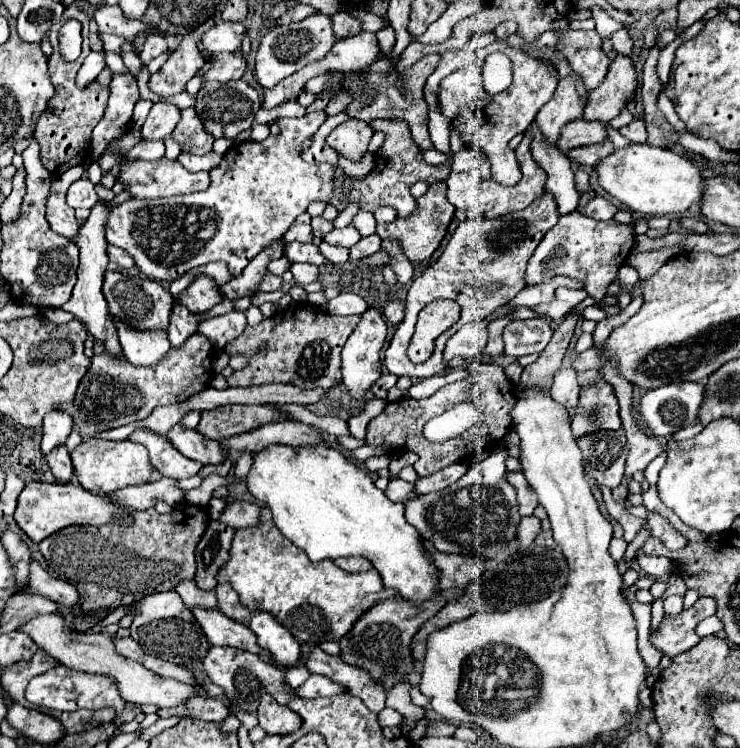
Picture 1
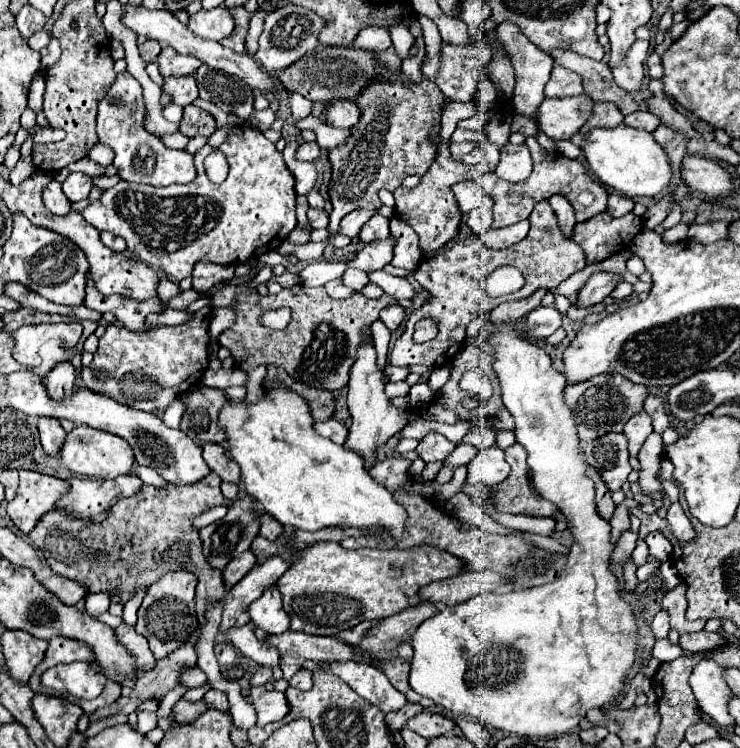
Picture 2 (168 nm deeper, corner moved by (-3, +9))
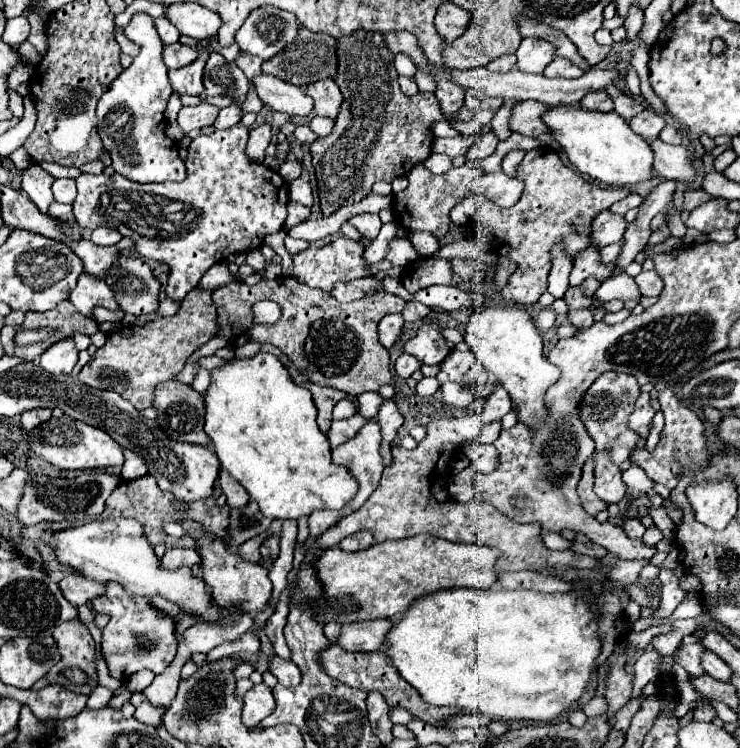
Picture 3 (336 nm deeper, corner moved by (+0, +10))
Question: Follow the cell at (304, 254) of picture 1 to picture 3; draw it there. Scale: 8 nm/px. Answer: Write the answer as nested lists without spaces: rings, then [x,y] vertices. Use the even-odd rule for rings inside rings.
[[[434,285],[434,287],[428,287],[428,289],[422,289],[422,291],[416,291],[412,295],[412,301],[420,301],[428,307],[442,307],[446,311],[456,311],[456,309],[462,309],[462,307],[480,307],[484,305],[486,297],[480,295],[480,293],[466,293],[462,289],[456,289],[456,287],[446,287],[446,285]]]

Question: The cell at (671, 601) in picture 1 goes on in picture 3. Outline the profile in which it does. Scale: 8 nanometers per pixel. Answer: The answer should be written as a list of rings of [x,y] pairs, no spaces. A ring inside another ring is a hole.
[[[654,647],[650,651],[644,651],[638,657],[638,661],[634,663],[634,691],[632,691],[632,697],[640,697],[642,687],[658,675],[656,665],[660,665],[660,657],[662,655]]]

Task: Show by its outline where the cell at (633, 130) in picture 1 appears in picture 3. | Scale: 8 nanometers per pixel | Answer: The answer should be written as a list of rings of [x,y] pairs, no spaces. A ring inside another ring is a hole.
[[[644,109],[644,111],[640,111],[636,117],[632,117],[632,119],[628,121],[628,125],[630,125],[638,135],[642,135],[642,137],[648,139],[648,141],[652,141],[652,139],[658,139],[658,135],[660,135],[660,131],[664,129],[666,121],[664,121],[664,117],[658,115],[656,111]]]

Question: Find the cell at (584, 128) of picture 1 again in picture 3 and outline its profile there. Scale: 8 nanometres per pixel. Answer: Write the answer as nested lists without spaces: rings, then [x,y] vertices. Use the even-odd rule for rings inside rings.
[[[540,101],[518,103],[512,111],[510,129],[518,131],[522,135],[530,135],[530,137],[540,137],[540,135],[552,133],[552,129],[548,129],[548,125],[544,125],[544,119],[542,119],[546,109],[550,109],[550,105],[544,105]]]

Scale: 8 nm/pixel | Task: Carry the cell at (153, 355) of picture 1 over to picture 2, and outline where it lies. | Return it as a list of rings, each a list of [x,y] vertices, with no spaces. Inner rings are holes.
[[[93,286],[85,288],[85,300],[83,304],[91,310],[97,312],[113,312],[117,316],[117,320],[127,328],[127,330],[149,330],[149,326],[145,324],[147,314],[151,312],[161,312],[161,304],[153,302],[153,300],[133,300],[127,296],[119,296],[119,294],[111,294],[105,296],[99,290],[95,290]]]

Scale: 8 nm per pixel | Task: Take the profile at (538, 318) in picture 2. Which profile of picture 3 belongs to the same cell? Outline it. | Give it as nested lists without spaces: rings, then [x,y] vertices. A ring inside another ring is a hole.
[[[540,309],[538,315],[534,317],[534,323],[540,331],[548,331],[556,325],[556,313],[552,309]]]

